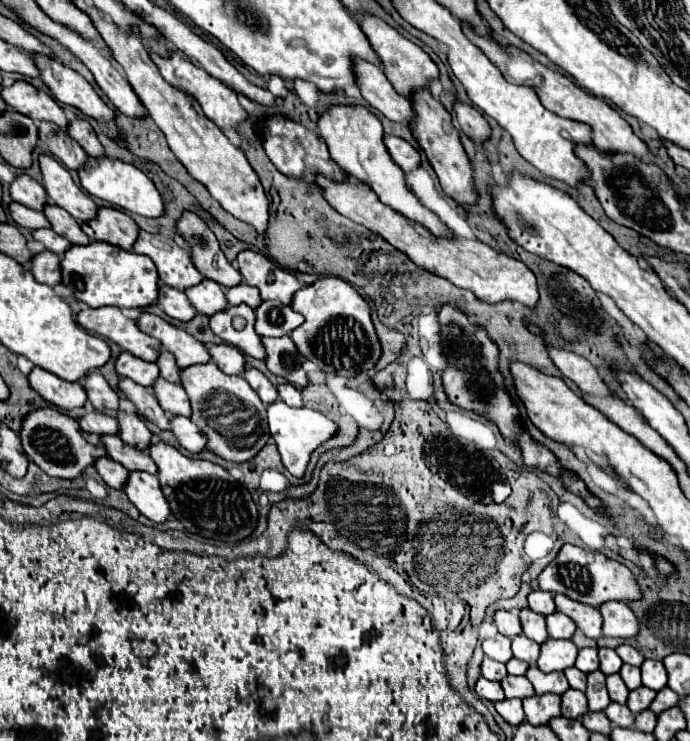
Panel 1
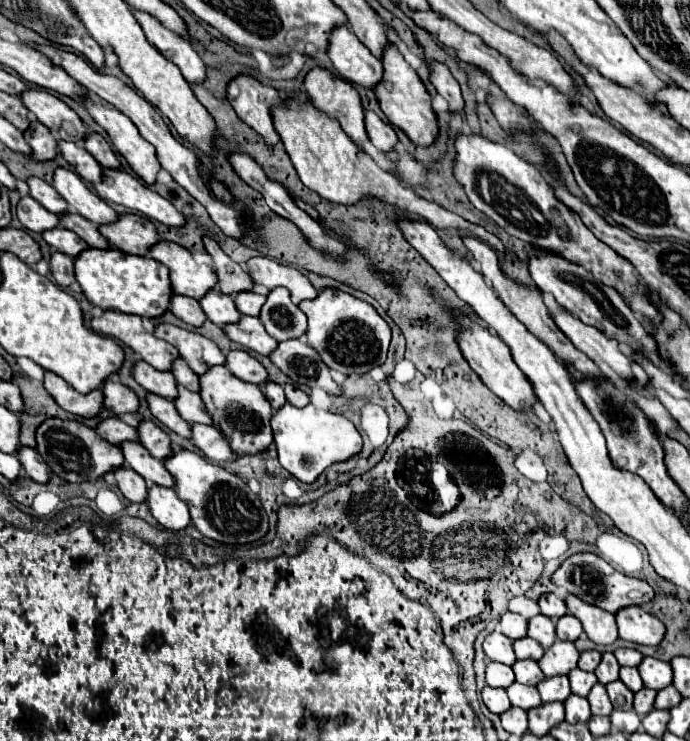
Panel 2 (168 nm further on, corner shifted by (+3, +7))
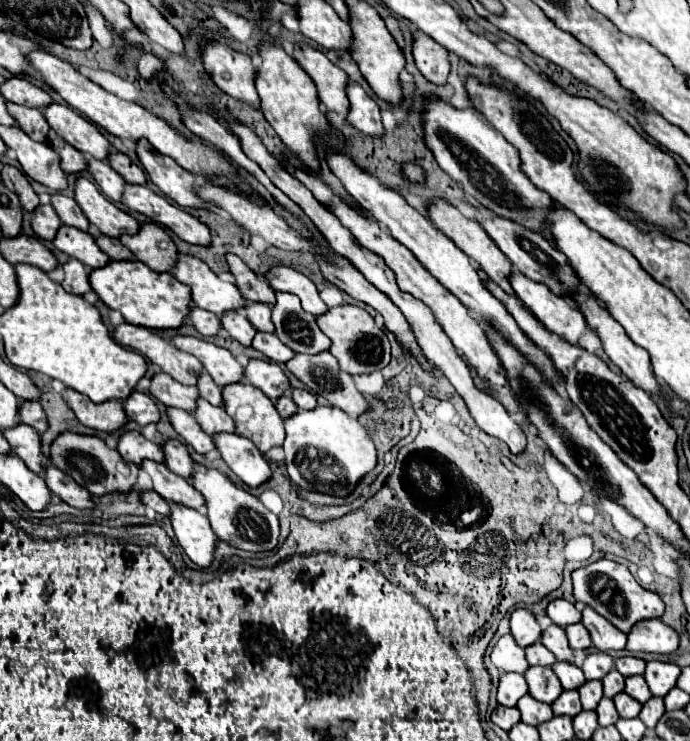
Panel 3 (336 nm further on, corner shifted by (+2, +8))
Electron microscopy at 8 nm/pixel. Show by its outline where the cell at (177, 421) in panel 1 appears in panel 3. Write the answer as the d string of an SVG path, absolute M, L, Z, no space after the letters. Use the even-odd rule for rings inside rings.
M222 432L212 436L212 440L222 460L228 464L228 468L248 486L256 488L270 478L270 468L266 458L248 438Z

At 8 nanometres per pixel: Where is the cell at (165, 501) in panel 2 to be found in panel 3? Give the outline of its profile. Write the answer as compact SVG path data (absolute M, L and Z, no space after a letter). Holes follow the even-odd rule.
M170 504L170 522L178 544L184 548L188 558L206 568L212 562L216 534L210 528L208 518L200 510L184 508L182 504Z

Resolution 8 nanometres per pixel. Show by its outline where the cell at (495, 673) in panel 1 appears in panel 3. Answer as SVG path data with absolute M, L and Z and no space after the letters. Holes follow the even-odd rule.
M502 672L498 682L498 702L504 706L516 706L516 702L528 692L524 676L516 672Z

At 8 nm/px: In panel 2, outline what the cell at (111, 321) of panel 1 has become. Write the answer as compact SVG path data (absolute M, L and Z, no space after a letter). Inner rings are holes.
M109 309L103 313L103 317L95 317L91 321L91 327L101 335L115 337L123 345L131 347L135 353L141 355L143 361L153 365L157 371L171 371L173 361L179 357L179 351L171 343L147 333L143 329L141 317L137 315Z

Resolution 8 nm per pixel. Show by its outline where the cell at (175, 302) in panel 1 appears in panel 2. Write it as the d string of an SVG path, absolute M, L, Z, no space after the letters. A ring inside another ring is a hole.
M175 297L171 299L171 311L175 317L183 319L185 323L193 327L201 327L205 323L205 313L199 307L197 301L191 301L191 297Z

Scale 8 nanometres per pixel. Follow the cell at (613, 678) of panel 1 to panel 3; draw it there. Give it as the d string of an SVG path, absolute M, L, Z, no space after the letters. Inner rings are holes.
M622 692L622 696L614 696L614 704L622 718L636 718L642 708L642 704L632 700L632 696L628 696L626 692Z

